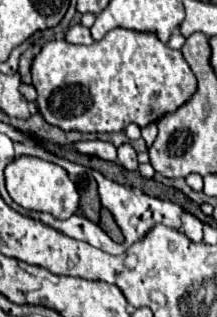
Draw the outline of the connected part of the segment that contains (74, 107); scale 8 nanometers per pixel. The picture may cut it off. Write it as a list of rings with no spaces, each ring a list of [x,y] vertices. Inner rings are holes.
[[[115,28],[111,30],[105,38],[97,40],[95,44],[89,44],[89,46],[83,46],[83,44],[69,44],[65,40],[51,40],[47,42],[41,52],[35,56],[33,64],[31,64],[31,74],[33,74],[33,86],[37,90],[37,110],[39,114],[53,126],[61,128],[61,130],[75,130],[75,132],[83,132],[83,134],[103,134],[103,132],[119,132],[119,130],[125,130],[129,124],[137,124],[139,128],[151,124],[151,122],[157,122],[161,116],[165,114],[171,114],[175,112],[177,108],[181,108],[181,104],[185,104],[187,100],[191,100],[193,92],[197,90],[197,78],[193,76],[193,70],[189,68],[189,64],[185,62],[185,58],[181,56],[179,50],[171,50],[167,44],[163,44],[157,34],[153,32],[133,32],[133,30],[127,30],[127,28]]]

